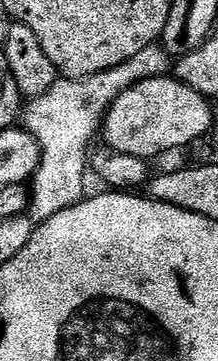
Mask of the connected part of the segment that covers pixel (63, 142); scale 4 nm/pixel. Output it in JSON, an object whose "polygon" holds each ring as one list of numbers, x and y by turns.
{"polygon":[[163,45,142,48,135,56,130,56,115,68,106,72,94,72,85,78,57,77,50,92,31,99,22,114,22,126,34,136,40,146,40,163,36,175,30,180,30,201,28,214,33,223,47,224,50,216,58,216,66,208,76,206,85,197,84,173,89,173,90,147,92,137,101,133,104,117,108,110,126,92,142,80,165,77,173,69,173,55,168,54]]}

